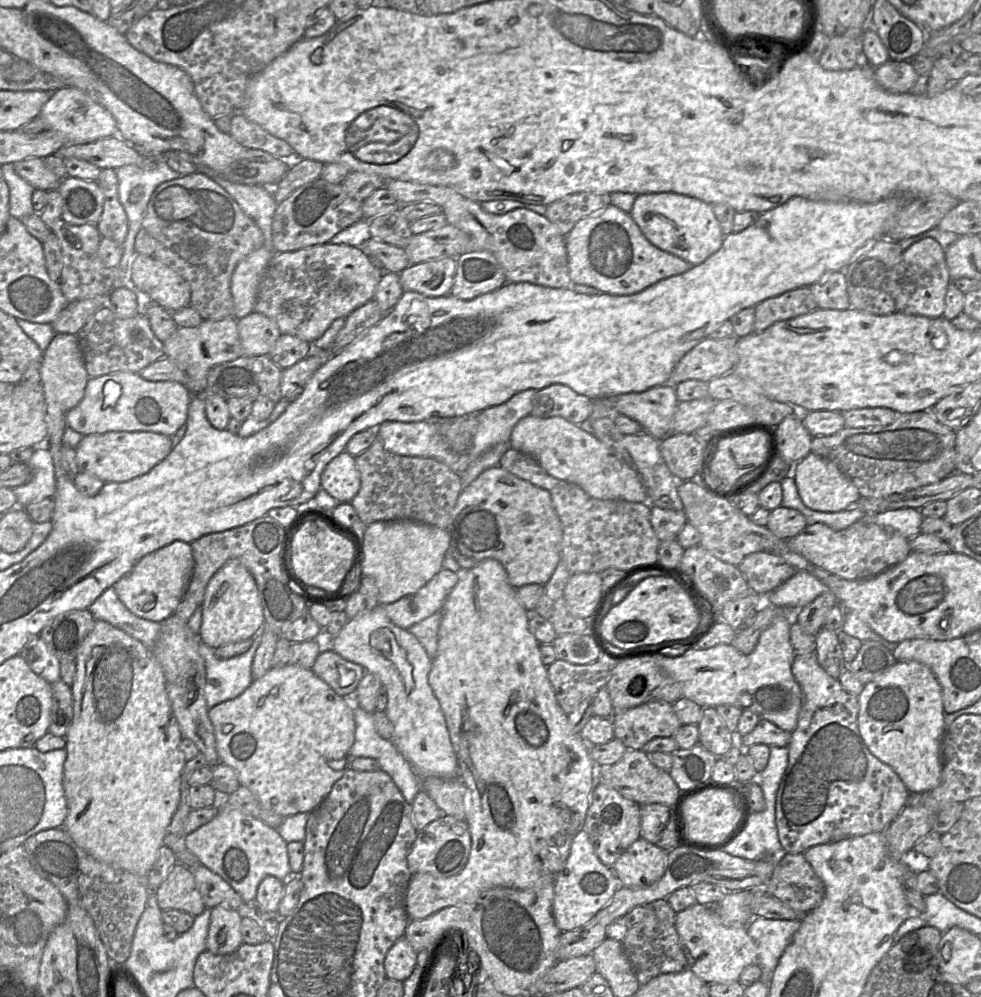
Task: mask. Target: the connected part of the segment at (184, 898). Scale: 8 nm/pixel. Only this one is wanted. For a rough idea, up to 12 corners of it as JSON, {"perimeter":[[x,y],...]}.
{"perimeter":[[180,862],[154,892],[161,910],[206,909],[192,870]]}

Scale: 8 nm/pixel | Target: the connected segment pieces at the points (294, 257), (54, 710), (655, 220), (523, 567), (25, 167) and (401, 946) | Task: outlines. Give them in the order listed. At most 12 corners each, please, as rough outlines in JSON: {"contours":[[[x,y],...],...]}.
{"contours":[[[363,248],[276,253],[254,311],[313,343],[372,300]],[[51,683],[48,732],[64,737],[73,718],[71,688]],[[637,195],[629,214],[650,243],[693,266],[725,237],[710,204]],[[499,465],[462,490],[449,555],[515,589],[547,584],[563,529],[550,493]],[[44,158],[13,164],[35,189],[57,190],[62,180]],[[405,937],[385,957],[386,977],[405,981],[418,953]]]}

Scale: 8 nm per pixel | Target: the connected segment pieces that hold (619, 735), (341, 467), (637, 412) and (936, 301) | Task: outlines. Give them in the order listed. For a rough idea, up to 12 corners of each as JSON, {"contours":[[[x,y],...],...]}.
{"contours":[[[652,700],[613,714],[628,749],[672,737],[682,725],[673,704]],[[336,456],[321,475],[321,487],[350,503],[361,487],[355,457]],[[675,386],[614,398],[657,440],[672,434]],[[925,238],[885,277],[896,312],[939,318],[945,249]]]}

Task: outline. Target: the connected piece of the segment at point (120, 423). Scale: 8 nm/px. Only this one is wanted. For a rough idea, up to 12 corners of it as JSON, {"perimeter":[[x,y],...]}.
{"perimeter":[[134,372],[90,377],[66,423],[83,435],[186,424],[191,391]]}

